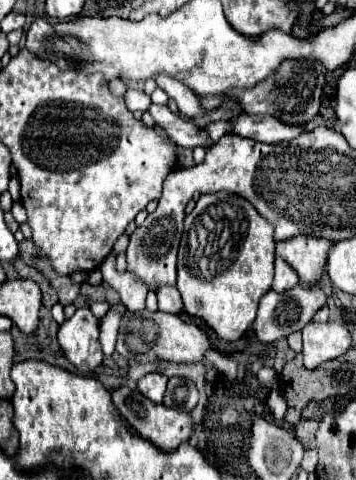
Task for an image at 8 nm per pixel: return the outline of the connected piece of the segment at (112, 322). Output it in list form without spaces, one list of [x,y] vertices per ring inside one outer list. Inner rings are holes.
[[[115,302],[115,304],[109,306],[107,314],[99,320],[99,342],[101,342],[101,350],[103,350],[105,356],[111,356],[115,352],[119,324],[121,324],[125,312],[127,312],[125,304],[123,302]]]

